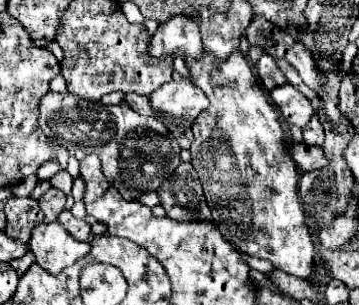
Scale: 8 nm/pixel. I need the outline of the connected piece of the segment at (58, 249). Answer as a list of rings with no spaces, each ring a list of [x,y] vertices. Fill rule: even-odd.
[[[60,222],[38,224],[28,246],[36,256],[36,264],[46,268],[50,274],[60,274],[90,252],[90,244],[70,238]]]

